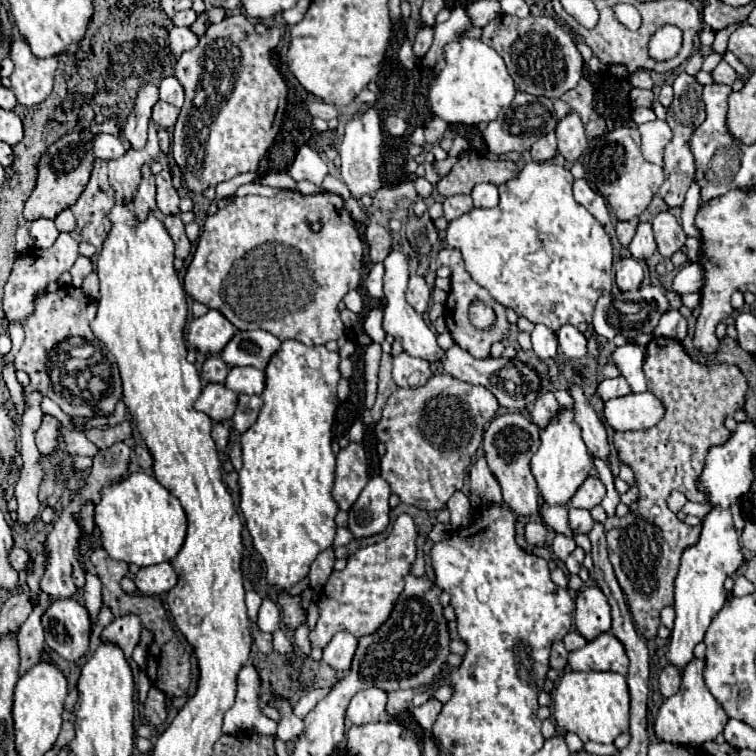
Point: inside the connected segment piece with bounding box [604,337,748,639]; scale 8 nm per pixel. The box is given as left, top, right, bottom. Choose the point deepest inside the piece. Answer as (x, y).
(645, 547)

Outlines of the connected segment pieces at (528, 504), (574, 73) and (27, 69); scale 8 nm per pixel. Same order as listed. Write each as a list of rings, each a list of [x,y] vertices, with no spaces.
[[[506,413],[498,415],[490,421],[484,431],[484,457],[496,481],[500,483],[504,505],[512,509],[520,517],[530,517],[538,511],[538,491],[534,487],[534,477],[530,473],[530,459],[540,447],[540,429],[532,421],[528,421],[522,413]]]
[[[498,15],[482,29],[482,41],[502,55],[518,91],[558,99],[562,93],[574,89],[583,77],[584,61],[576,43],[552,17],[528,15],[520,19],[514,15]]]
[[[24,39],[12,43],[10,59],[16,65],[10,79],[12,79],[12,91],[18,103],[22,107],[34,107],[42,103],[52,91],[58,59],[56,57],[50,57],[50,59],[34,57]]]

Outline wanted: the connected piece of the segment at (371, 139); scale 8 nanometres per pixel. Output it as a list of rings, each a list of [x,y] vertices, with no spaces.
[[[368,107],[364,113],[356,113],[348,121],[344,141],[342,141],[342,147],[340,147],[340,159],[342,159],[340,173],[342,173],[346,187],[350,189],[352,197],[354,199],[360,199],[364,195],[374,197],[376,191],[382,187],[382,179],[380,179],[382,131],[380,131],[380,117],[372,107]]]

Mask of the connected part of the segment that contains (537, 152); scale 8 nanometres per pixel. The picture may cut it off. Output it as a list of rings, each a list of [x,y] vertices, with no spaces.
[[[554,133],[544,135],[542,139],[538,139],[530,147],[530,155],[534,161],[550,161],[556,153],[558,153],[558,149],[556,149],[556,135]]]

